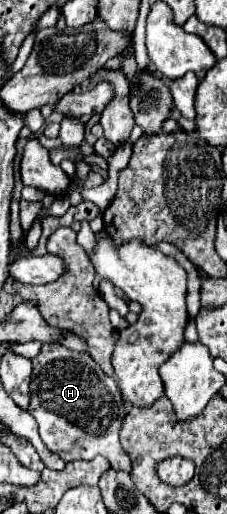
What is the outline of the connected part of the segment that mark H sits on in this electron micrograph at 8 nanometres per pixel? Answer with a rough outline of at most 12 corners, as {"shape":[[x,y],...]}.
{"shape":[[44,344],[28,412],[64,462],[130,472],[122,392],[86,352]]}

